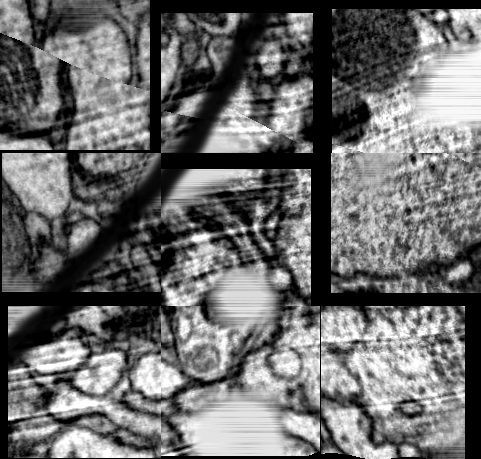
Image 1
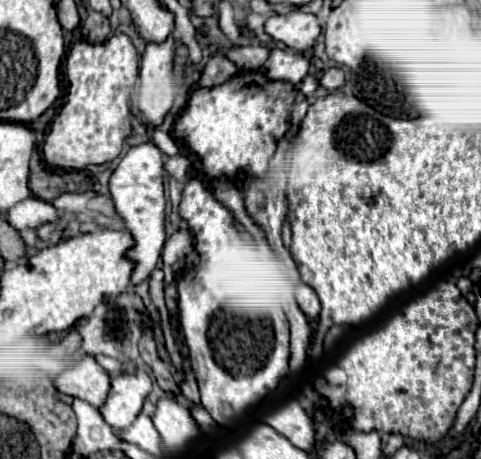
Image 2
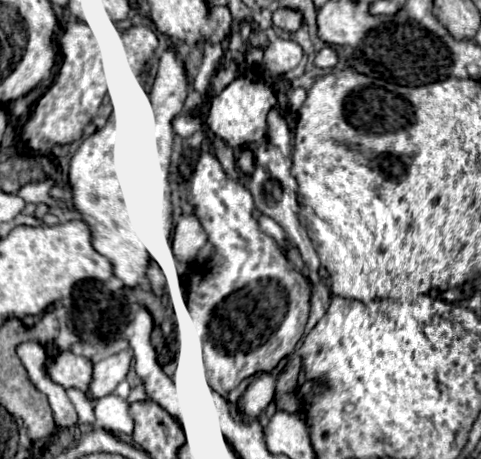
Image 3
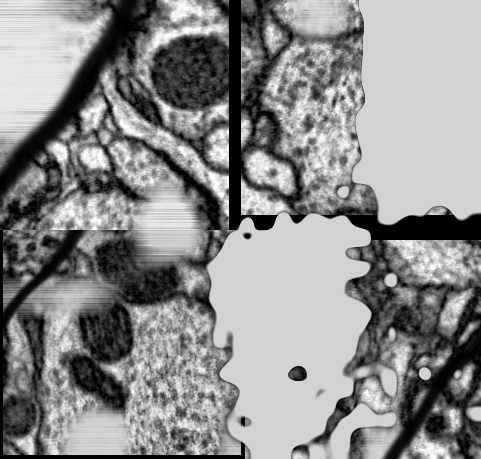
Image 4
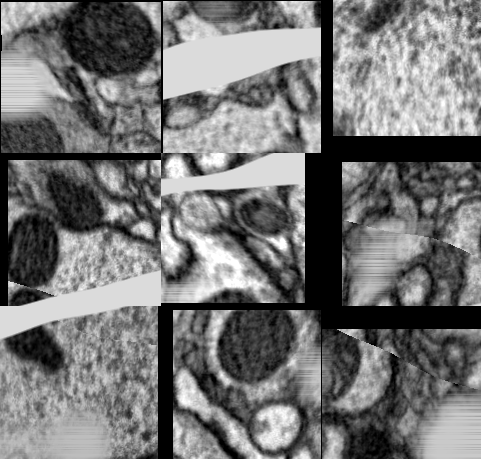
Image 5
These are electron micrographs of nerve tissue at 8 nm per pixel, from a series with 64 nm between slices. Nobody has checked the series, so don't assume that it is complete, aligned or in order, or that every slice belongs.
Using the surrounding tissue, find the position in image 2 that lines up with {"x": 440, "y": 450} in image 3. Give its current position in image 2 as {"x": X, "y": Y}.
{"x": 430, "y": 432}

